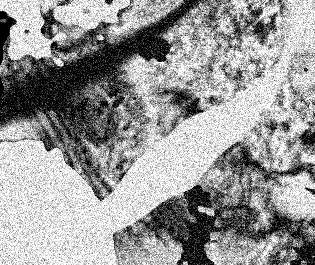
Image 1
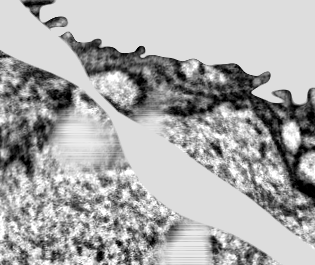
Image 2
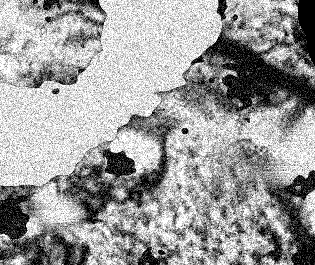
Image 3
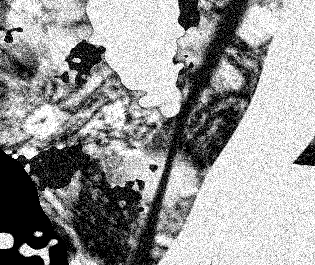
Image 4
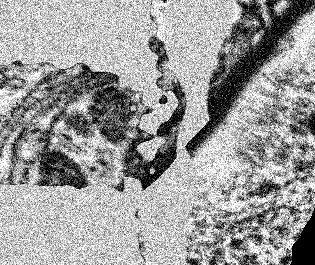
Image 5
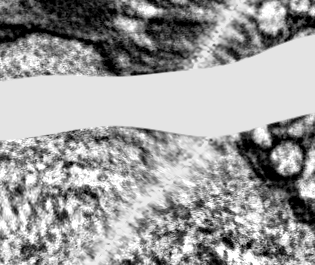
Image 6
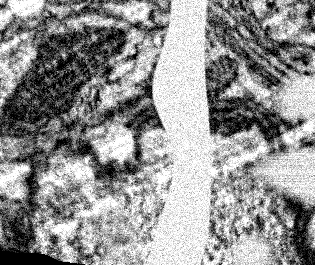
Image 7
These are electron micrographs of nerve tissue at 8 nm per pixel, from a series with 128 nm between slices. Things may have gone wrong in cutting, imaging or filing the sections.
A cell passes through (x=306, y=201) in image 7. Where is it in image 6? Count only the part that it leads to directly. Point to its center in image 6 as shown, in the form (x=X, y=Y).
(x=286, y=157)

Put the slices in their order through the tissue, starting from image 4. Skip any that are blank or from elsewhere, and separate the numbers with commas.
4, 3, 7, 5, 1, 2, 6

